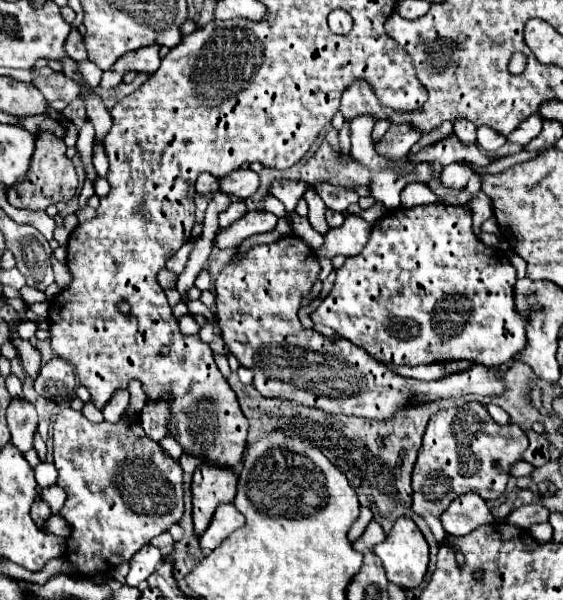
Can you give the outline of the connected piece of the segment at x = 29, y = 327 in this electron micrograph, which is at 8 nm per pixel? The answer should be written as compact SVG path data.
M25 320L20 323L17 332L22 339L29 340L38 330L37 324L31 320Z

